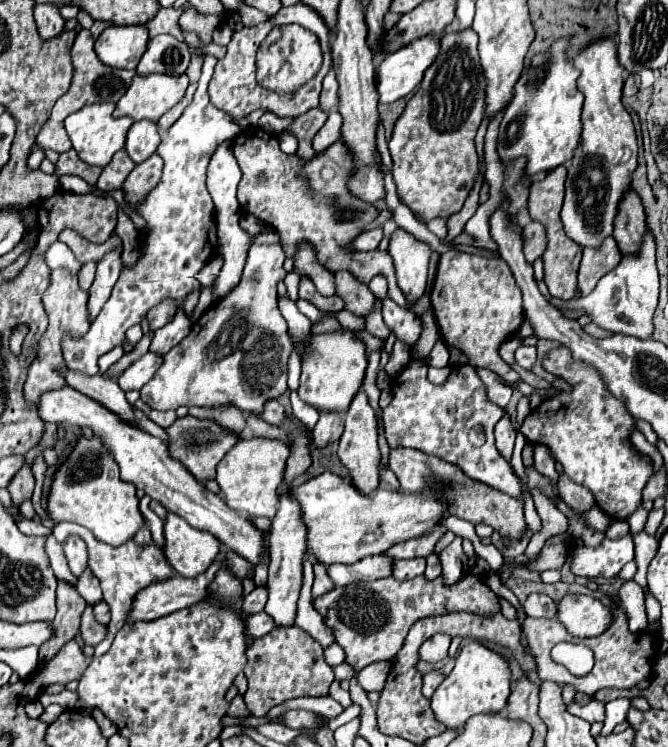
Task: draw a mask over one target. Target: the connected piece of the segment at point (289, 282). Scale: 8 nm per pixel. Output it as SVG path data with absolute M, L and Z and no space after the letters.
M288 272L288 274L286 274L286 278L284 278L284 284L286 284L286 290L287 290L288 297L292 301L298 300L300 276L298 276L296 272Z

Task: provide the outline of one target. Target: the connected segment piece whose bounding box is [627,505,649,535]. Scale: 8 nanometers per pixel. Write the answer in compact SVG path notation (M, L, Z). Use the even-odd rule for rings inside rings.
M642 505L627 519L630 526L630 533L634 535L644 529L649 512Z

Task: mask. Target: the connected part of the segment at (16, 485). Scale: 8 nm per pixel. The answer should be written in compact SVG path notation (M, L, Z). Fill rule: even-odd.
M24 460L22 468L16 472L16 476L10 480L8 484L8 492L12 496L12 502L16 506L20 506L20 502L32 498L32 492L34 492L34 476L32 476L32 470L30 470L30 464Z

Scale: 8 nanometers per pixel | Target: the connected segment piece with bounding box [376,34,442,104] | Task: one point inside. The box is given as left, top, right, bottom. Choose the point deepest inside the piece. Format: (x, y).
(398, 74)

